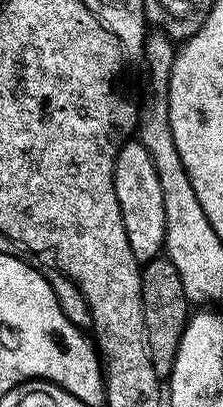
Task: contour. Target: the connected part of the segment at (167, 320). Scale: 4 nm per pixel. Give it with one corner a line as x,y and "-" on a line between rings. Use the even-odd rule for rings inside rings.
168,258
148,261
142,267
141,297
145,303
145,325
147,342
151,350
151,362
155,366
155,374
167,378
175,366
175,354
179,350
185,324
191,315
191,301
183,290
179,270
175,270
175,266

